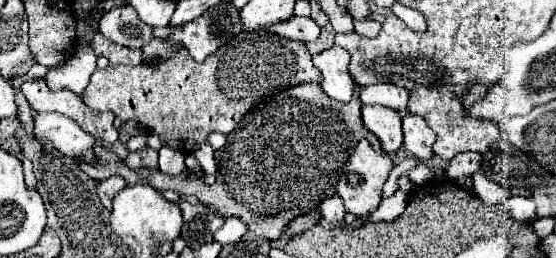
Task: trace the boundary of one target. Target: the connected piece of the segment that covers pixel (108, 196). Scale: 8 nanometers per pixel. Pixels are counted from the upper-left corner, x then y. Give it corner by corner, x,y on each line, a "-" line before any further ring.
110,177
110,179
104,179
102,183
98,183
96,193
98,193
100,201
104,203
104,207
106,207
106,209
112,209
112,199
114,199
114,195
116,195
118,191
122,191
124,187
126,187
124,177

